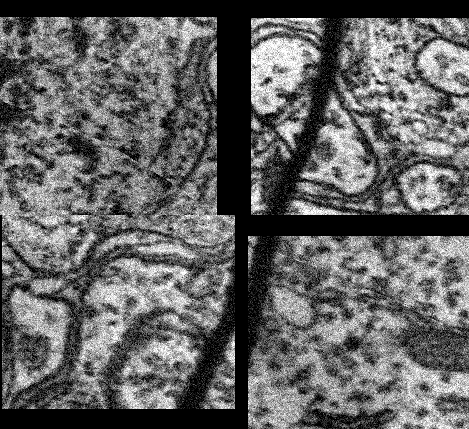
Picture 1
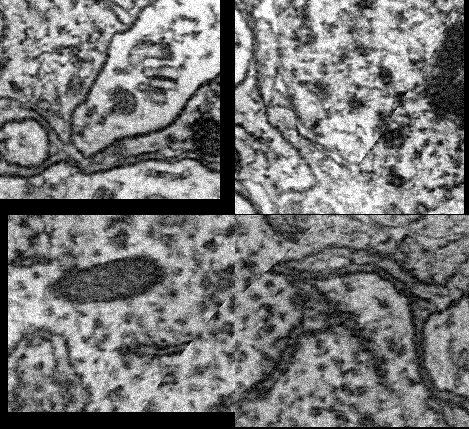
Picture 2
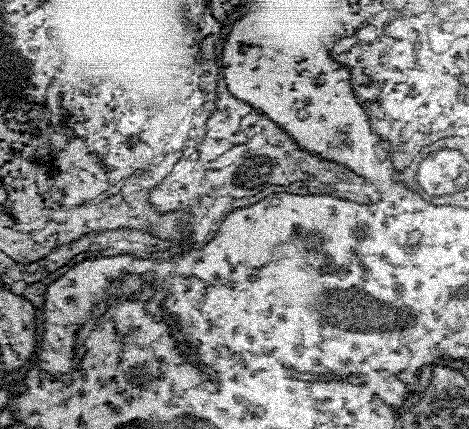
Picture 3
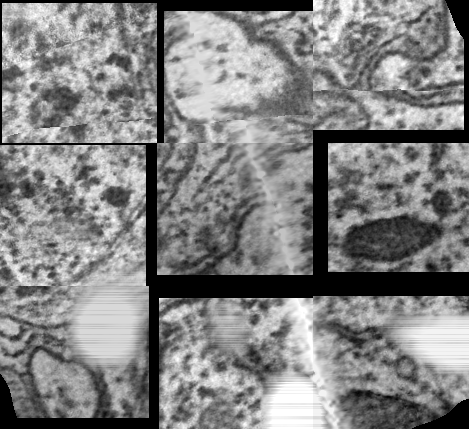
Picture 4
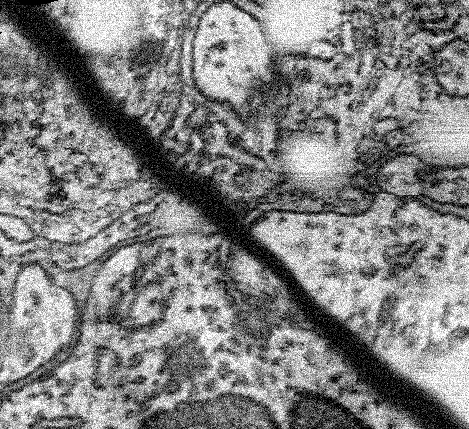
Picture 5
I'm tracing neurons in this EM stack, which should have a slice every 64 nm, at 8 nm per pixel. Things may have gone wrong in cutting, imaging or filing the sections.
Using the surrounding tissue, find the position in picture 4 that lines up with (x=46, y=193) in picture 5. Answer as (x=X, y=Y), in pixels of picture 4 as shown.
(x=21, y=286)

